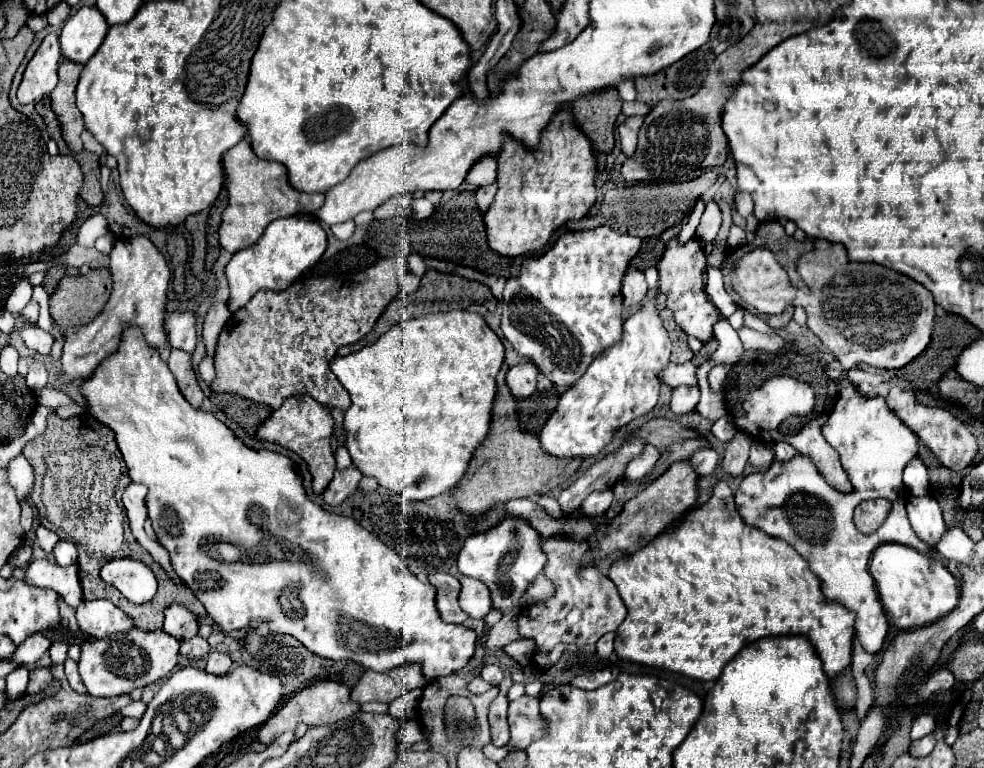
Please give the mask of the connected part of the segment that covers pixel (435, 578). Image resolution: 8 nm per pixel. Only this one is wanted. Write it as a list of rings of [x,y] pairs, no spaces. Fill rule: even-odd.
[[[430,574],[428,576],[430,584],[436,588],[436,608],[440,612],[440,618],[444,622],[452,624],[464,624],[466,622],[466,612],[458,606],[458,592],[460,592],[460,582],[450,576],[450,574]]]

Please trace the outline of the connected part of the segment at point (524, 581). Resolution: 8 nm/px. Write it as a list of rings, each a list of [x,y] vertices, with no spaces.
[[[508,516],[488,532],[468,536],[456,562],[460,574],[476,578],[488,586],[494,608],[498,608],[502,614],[510,614],[520,606],[522,596],[532,586],[534,578],[542,572],[546,556],[540,550],[540,536],[530,526],[530,522],[526,520],[526,524],[520,524],[516,518]]]

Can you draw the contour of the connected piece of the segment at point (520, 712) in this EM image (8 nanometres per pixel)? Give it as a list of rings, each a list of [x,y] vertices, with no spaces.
[[[520,696],[514,702],[510,702],[508,722],[510,722],[510,736],[512,736],[508,746],[514,750],[526,750],[528,744],[544,736],[544,728],[548,728],[538,708],[538,700],[530,696]]]

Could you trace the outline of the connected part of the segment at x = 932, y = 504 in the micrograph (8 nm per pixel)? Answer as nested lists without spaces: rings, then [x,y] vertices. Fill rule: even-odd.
[[[910,496],[906,510],[908,510],[908,520],[918,538],[924,540],[924,544],[928,544],[928,548],[934,550],[942,534],[946,532],[938,502],[932,496],[920,496],[920,498]]]

